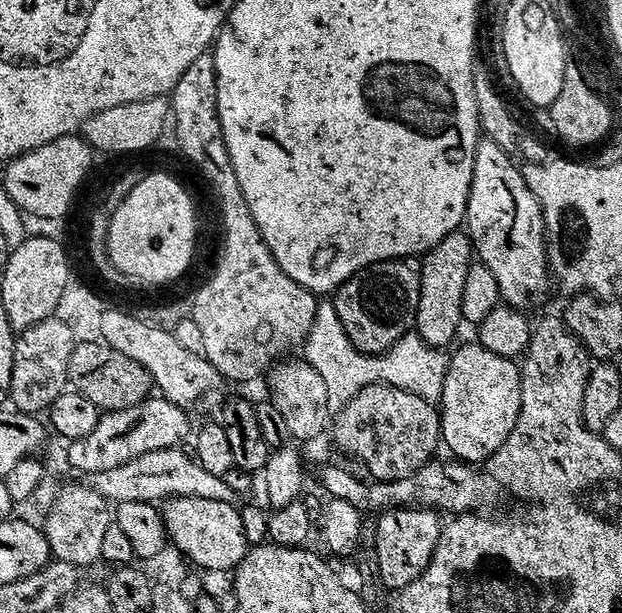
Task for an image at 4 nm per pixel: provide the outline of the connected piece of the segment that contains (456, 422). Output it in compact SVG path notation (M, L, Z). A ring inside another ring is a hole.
M477 341L466 343L455 355L451 354L446 369L444 393L440 404L442 417L441 442L451 451L455 460L467 465L482 465L490 459L500 445L504 444L516 426L520 417L520 377L519 364L512 359L496 357L496 353L488 353Z

